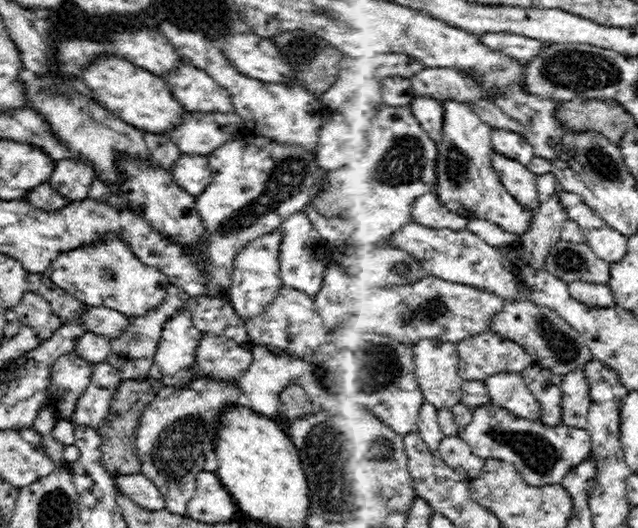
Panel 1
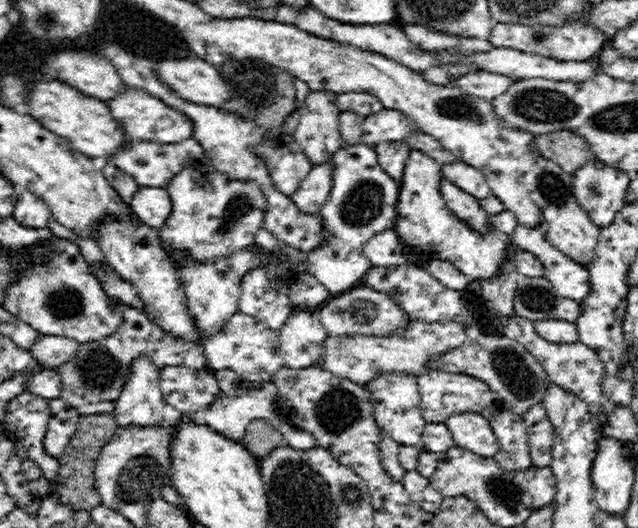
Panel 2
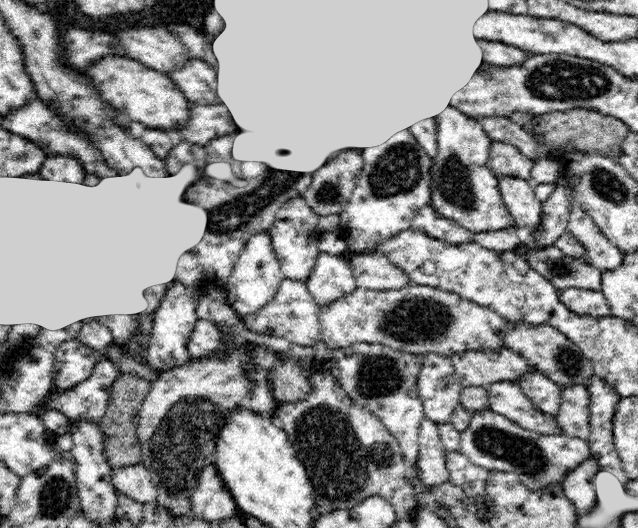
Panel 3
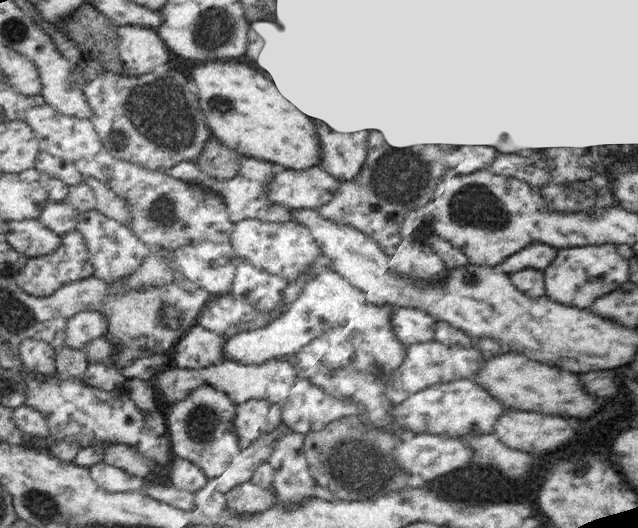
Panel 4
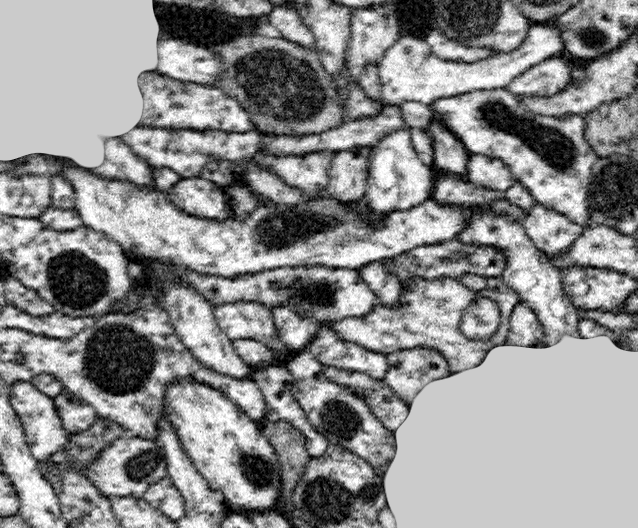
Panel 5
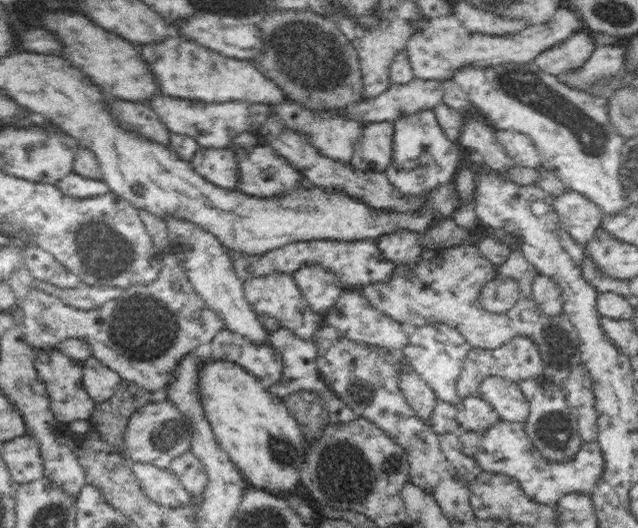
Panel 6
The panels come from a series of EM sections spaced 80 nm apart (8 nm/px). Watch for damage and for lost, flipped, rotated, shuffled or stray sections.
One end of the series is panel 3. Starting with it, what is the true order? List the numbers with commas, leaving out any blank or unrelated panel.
3, 1, 2, 4, 6, 5

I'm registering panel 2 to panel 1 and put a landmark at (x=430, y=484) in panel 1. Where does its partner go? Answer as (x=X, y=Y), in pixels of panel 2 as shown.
(x=395, y=525)

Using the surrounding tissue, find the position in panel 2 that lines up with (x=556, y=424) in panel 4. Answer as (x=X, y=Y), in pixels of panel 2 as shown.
(x=57, y=66)

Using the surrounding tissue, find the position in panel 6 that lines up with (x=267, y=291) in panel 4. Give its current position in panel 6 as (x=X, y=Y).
(x=306, y=267)

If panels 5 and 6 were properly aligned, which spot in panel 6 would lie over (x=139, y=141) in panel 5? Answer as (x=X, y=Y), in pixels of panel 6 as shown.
(x=170, y=110)

